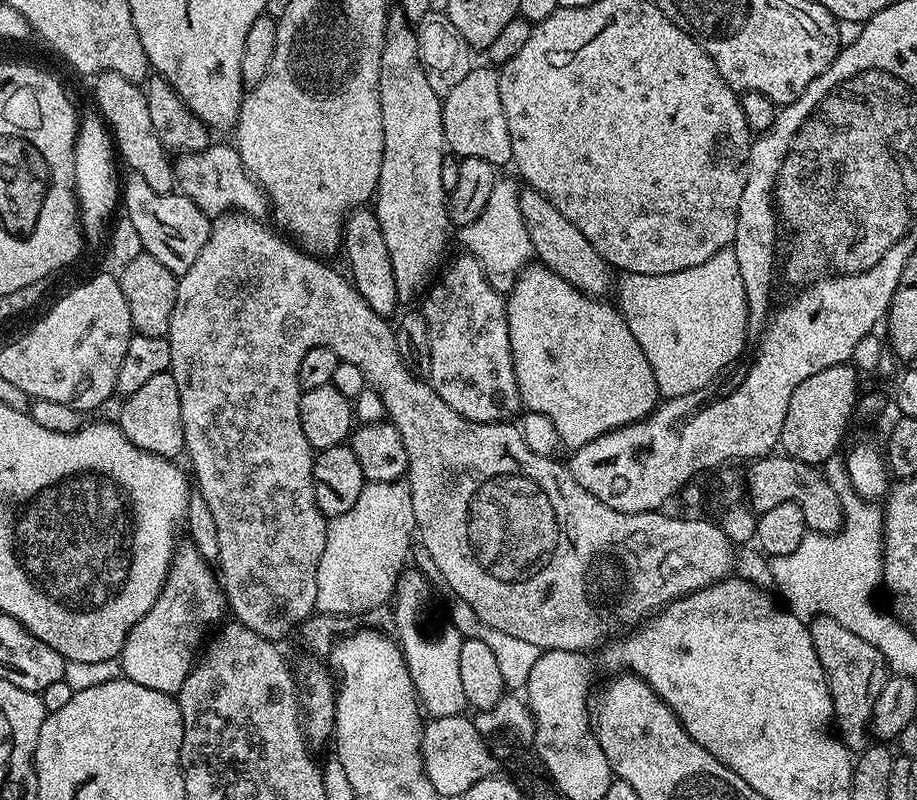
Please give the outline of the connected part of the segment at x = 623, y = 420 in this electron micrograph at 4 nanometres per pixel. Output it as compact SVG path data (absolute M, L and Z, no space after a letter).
M539 262L517 276L506 303L510 354L521 405L532 412L541 412L568 450L581 448L610 430L643 420L655 410L661 395L654 382L654 370L650 370L642 346L634 342L634 334L630 334L630 326L626 326L618 307L587 296Z

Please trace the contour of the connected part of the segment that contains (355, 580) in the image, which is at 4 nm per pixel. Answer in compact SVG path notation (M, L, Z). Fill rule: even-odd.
M395 480L386 483L365 483L354 506L344 514L328 520L326 550L318 562L318 590L321 594L336 592L335 613L341 616L358 614L382 605L397 589L401 573L406 567L410 542L414 540L416 519L414 518L413 496L407 481Z

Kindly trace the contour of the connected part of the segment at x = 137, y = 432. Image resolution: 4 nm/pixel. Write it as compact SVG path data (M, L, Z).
M171 371L156 375L155 378L149 378L147 382L134 390L123 401L120 408L120 420L118 427L122 434L138 450L146 450L155 456L165 458L176 458L184 452L184 431L182 430L182 406L178 398L178 382L174 382Z

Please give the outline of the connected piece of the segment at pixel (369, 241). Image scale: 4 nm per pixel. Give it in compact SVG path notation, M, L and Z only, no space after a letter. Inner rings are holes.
M371 207L354 208L344 219L343 252L348 259L347 275L366 302L366 306L370 306L370 310L374 310L374 314L379 316L395 317L396 307L401 301L394 286L394 268L390 266L390 250L386 250L386 238L382 238L382 226Z

